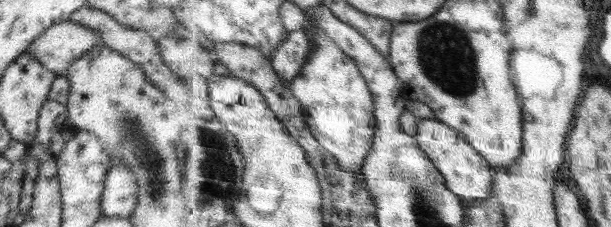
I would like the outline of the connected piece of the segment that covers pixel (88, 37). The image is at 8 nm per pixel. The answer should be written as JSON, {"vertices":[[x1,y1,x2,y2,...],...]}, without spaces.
{"vertices":[[68,21,42,30,38,38,30,43,26,53,50,71,61,75,75,59,88,55,98,46,102,46,102,40,97,31]]}

